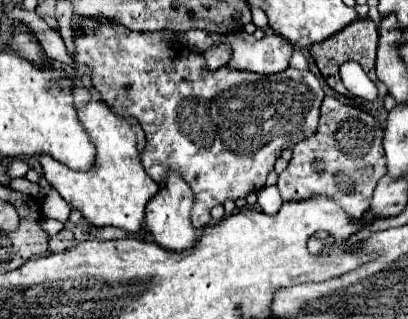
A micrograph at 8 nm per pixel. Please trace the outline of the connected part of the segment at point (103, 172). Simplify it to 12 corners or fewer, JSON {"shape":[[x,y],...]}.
{"shape":[[82,85],[80,121],[98,149],[78,173],[40,157],[46,181],[96,227],[140,231],[160,191],[140,161],[136,119]]}

